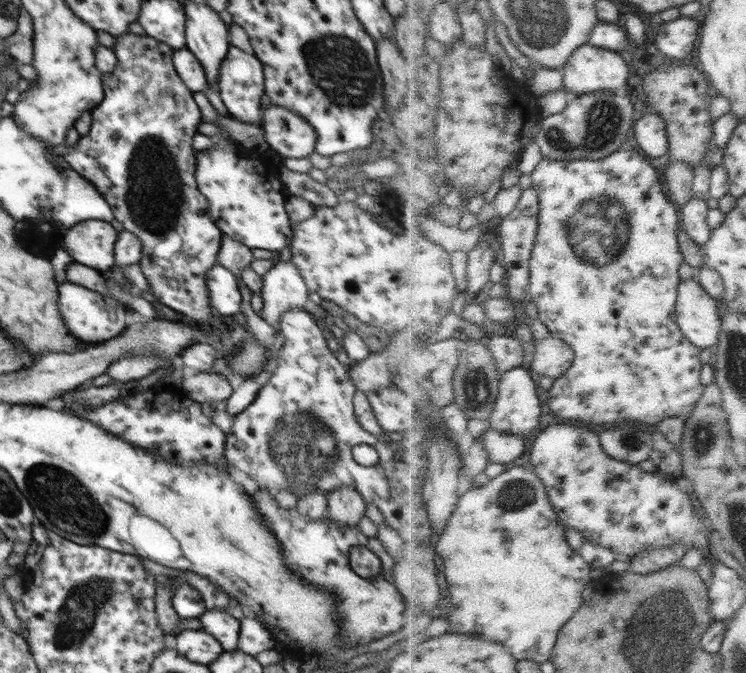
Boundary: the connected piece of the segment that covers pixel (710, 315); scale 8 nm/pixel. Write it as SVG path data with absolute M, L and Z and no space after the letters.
M698 277L682 281L677 303L677 322L686 336L702 348L719 344L723 316L720 316L718 302L702 286Z

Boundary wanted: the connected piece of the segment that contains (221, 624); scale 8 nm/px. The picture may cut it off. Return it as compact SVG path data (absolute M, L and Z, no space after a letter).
M206 610L202 616L204 631L218 638L218 642L224 646L226 652L238 650L238 632L240 632L240 622L236 618L232 618L226 612L220 610Z

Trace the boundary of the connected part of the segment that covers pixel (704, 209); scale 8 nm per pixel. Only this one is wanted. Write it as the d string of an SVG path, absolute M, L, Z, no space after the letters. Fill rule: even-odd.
M693 197L686 206L682 208L683 222L682 226L690 234L690 237L702 246L710 243L713 236L713 230L710 223L710 204L704 198Z

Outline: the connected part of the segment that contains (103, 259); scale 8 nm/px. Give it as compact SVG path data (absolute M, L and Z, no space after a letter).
M88 219L62 233L64 250L74 262L98 272L107 272L115 266L114 250L118 232L109 222Z

